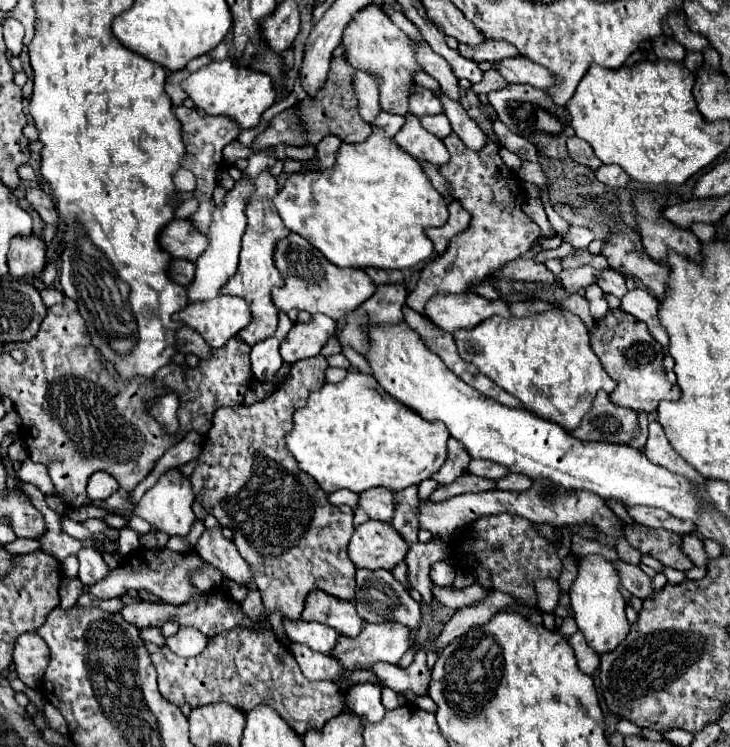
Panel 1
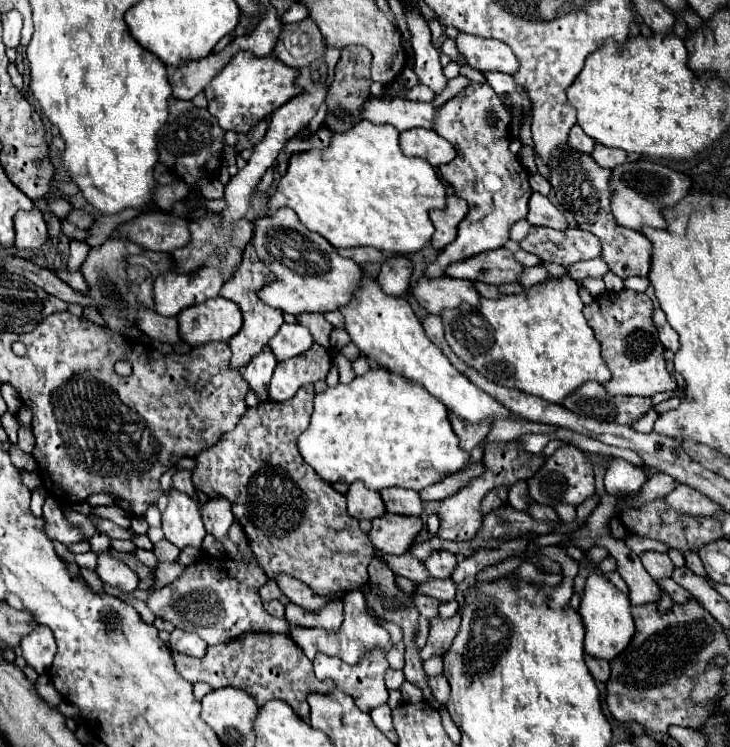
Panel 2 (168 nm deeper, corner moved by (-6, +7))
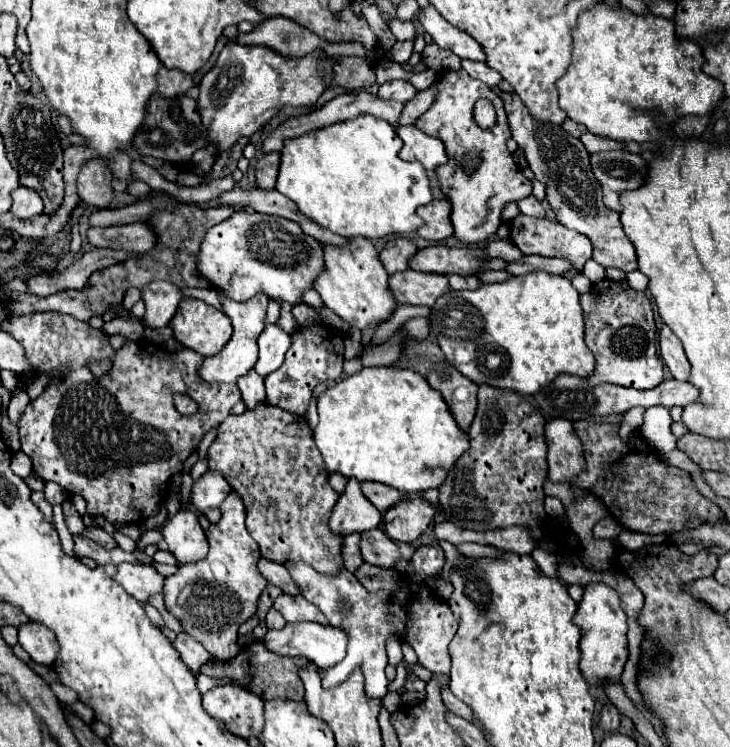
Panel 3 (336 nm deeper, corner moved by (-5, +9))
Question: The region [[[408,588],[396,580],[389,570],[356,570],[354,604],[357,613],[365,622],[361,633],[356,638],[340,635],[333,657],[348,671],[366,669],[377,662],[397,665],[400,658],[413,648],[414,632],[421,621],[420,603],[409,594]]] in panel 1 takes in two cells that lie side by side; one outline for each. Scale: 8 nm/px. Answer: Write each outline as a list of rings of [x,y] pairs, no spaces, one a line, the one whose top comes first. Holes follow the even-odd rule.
[[[357,569],[353,601],[358,615],[365,623],[395,621],[417,632],[421,621],[420,603],[410,596],[408,588],[396,580],[389,570]]]
[[[395,621],[365,623],[361,633],[356,638],[347,638],[347,636],[340,635],[332,655],[338,658],[340,665],[348,671],[366,669],[366,667],[377,662],[388,662],[388,664],[397,665],[405,652],[413,648],[413,638],[413,629],[410,629],[406,624]]]

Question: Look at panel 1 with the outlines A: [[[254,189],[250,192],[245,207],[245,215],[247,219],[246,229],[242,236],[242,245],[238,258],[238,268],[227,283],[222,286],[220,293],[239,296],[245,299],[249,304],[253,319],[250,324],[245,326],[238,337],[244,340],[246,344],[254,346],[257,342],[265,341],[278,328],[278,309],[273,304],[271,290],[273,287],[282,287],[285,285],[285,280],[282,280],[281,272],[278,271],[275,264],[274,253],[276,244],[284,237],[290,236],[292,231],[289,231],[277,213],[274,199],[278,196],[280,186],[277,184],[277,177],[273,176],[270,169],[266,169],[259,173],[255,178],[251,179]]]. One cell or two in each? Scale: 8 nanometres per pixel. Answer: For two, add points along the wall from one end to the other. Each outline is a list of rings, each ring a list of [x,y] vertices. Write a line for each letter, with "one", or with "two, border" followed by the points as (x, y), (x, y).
A: one

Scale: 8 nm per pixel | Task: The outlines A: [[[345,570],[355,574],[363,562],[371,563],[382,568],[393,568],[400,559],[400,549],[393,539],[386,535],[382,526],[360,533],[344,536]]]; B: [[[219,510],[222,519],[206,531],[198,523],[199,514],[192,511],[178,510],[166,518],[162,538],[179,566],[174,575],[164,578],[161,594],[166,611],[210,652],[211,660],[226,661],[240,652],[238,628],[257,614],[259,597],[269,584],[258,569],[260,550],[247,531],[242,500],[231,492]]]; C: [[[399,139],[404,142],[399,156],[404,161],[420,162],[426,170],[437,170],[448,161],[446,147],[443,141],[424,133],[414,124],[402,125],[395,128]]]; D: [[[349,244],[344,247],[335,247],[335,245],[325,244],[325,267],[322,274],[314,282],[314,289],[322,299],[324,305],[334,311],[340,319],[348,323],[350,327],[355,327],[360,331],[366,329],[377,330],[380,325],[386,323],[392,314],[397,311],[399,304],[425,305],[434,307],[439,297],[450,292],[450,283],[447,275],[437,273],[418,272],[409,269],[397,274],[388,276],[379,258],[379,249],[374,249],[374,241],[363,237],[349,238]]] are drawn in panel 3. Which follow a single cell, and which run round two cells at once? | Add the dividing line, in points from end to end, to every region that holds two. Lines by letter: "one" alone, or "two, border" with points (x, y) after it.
A: two, border (361, 534), (358, 547), (360, 557), (364, 561)
B: two, border (205, 531), (208, 543), (207, 555), (193, 562), (178, 564)
C: one
D: two, border (389, 276), (388, 286), (399, 303)

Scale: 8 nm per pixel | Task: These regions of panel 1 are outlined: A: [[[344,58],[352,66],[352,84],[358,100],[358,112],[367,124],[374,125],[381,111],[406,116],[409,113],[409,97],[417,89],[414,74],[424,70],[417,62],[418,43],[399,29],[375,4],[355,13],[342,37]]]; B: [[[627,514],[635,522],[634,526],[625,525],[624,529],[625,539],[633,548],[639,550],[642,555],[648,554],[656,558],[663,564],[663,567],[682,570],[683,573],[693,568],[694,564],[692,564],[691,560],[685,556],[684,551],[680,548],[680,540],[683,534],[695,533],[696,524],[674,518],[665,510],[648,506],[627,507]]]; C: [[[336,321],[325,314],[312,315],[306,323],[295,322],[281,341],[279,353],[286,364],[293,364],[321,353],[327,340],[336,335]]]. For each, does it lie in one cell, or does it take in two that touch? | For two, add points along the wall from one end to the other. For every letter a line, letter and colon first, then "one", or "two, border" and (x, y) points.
A: two, border (354, 69), (366, 67), (373, 70), (381, 79), (379, 103), (382, 110)
B: two, border (635, 524), (675, 531), (680, 535)
C: one

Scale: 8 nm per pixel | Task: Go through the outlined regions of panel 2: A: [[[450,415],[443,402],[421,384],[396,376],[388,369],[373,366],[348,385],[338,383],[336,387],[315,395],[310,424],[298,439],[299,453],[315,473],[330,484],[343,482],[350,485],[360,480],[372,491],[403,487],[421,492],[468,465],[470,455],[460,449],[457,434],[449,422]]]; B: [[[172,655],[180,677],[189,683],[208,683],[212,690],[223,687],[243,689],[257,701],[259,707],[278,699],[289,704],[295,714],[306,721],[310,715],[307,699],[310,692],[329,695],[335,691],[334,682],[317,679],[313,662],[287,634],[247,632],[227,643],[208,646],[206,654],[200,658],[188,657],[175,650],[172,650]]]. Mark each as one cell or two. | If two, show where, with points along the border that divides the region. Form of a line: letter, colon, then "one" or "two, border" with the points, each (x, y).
A: one
B: one

